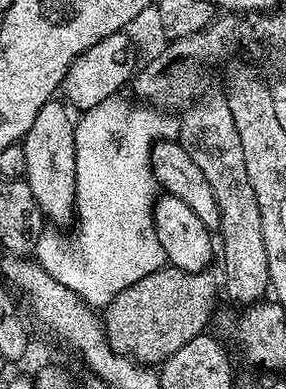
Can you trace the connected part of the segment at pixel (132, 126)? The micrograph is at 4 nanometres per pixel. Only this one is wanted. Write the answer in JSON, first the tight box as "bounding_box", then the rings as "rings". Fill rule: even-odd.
{"bounding_box":[34,96,166,308],"rings":[[[115,96],[102,100],[97,107],[85,110],[79,115],[80,118],[76,122],[76,131],[74,132],[74,144],[76,145],[76,212],[74,215],[74,227],[76,226],[76,238],[67,238],[64,232],[56,232],[60,234],[45,232],[38,240],[34,255],[40,266],[46,268],[46,272],[50,272],[50,276],[54,276],[54,280],[58,280],[58,284],[62,284],[66,288],[73,290],[82,301],[87,302],[93,308],[108,306],[110,300],[114,300],[114,296],[118,296],[118,292],[130,288],[130,284],[138,284],[138,280],[142,280],[142,276],[150,276],[150,272],[161,269],[166,262],[165,256],[160,251],[160,245],[156,239],[156,229],[152,223],[152,206],[150,205],[150,199],[158,190],[156,178],[152,175],[152,143],[159,142],[165,137],[164,118],[160,115],[163,113],[159,109],[147,104],[141,104],[131,97],[128,97],[129,99],[122,97]]]}

